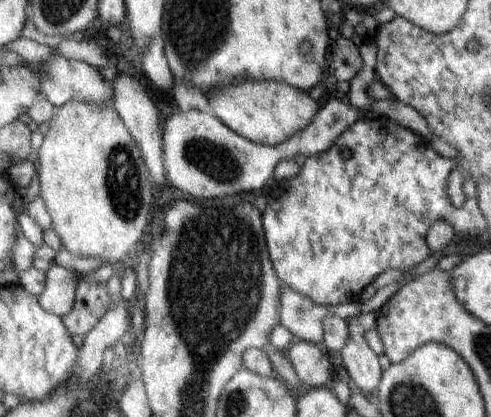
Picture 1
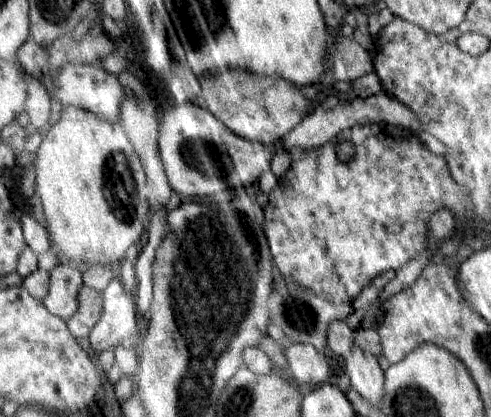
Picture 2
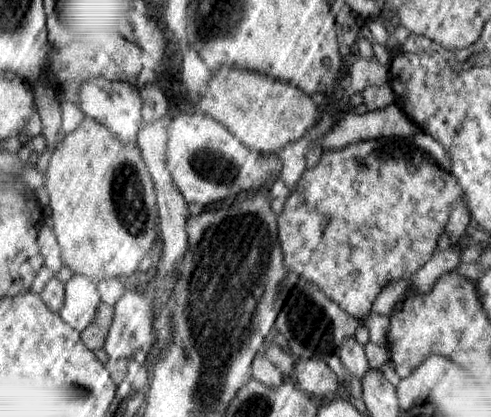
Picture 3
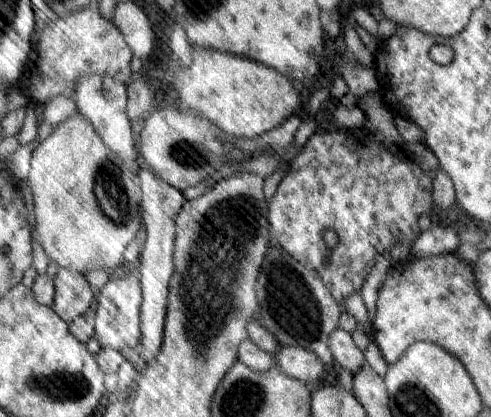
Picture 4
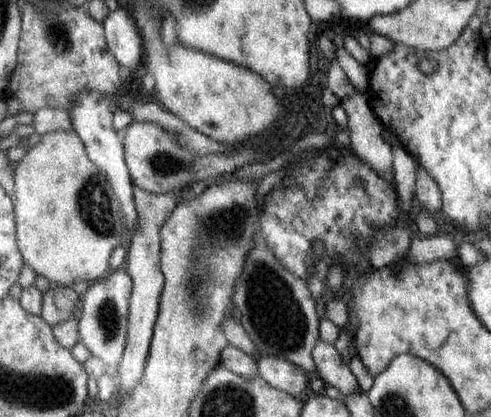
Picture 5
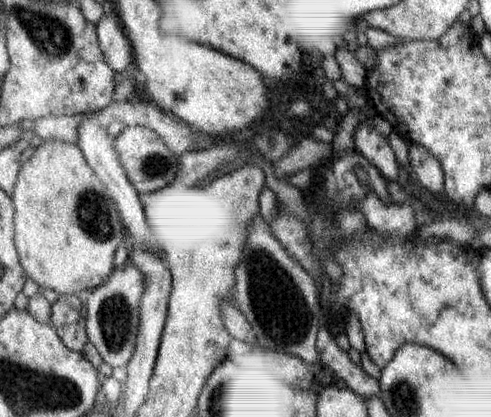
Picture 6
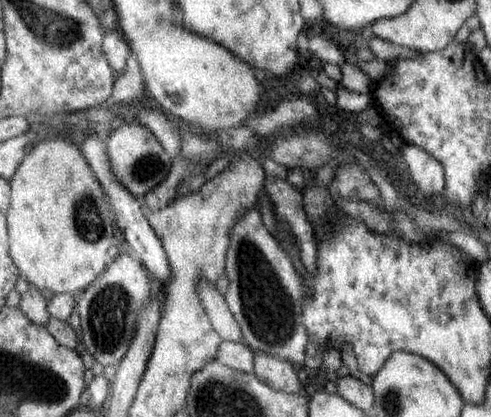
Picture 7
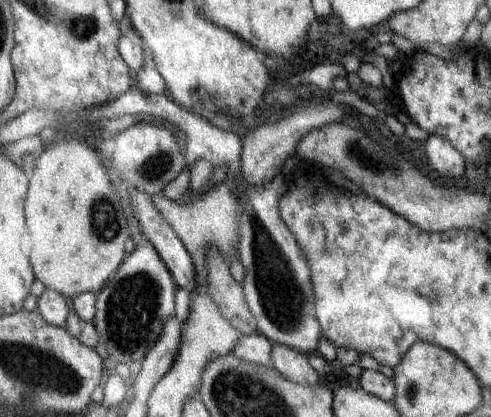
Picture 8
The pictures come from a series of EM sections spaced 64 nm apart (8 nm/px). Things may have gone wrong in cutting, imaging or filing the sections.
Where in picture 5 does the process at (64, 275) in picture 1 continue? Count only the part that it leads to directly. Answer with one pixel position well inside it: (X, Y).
(61, 304)

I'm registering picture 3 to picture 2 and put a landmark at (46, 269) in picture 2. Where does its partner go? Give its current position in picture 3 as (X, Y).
(59, 278)

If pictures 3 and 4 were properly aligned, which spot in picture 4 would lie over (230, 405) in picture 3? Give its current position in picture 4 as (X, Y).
(219, 394)

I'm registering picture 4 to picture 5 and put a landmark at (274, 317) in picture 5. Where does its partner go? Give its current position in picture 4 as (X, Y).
(289, 307)

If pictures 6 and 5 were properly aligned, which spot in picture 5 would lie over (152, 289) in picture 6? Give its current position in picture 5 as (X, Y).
(148, 289)

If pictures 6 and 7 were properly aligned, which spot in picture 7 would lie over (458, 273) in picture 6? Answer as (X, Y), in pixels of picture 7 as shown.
(451, 283)

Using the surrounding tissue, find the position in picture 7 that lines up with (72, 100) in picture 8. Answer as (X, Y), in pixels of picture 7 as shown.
(56, 104)

